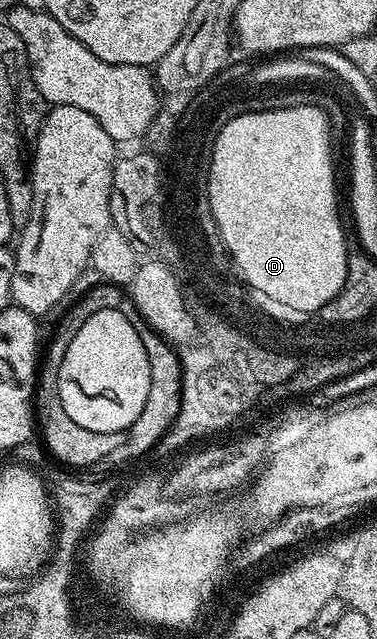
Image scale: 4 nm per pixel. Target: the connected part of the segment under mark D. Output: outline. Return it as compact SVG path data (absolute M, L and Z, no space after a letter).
M292 107L279 110L248 111L238 115L228 124L224 124L220 136L216 136L216 144L210 161L210 177L205 184L206 196L209 198L211 216L218 227L218 234L227 246L228 252L236 255L236 264L244 276L250 277L253 285L259 286L260 292L274 297L277 303L289 303L298 310L312 310L316 315L340 292L346 279L346 247L348 237L342 231L342 222L338 219L338 194L334 191L336 177L334 174L335 160L329 140L329 120L324 110L318 107Z

